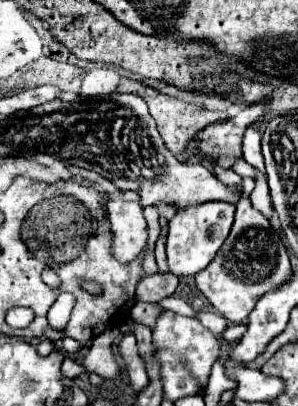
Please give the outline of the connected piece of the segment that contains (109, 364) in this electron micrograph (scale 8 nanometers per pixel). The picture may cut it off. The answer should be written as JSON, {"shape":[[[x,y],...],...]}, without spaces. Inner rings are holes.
{"shape":[[[117,329],[113,331],[105,331],[101,333],[97,339],[93,339],[93,345],[89,347],[87,355],[83,357],[83,367],[85,371],[89,373],[97,373],[105,379],[115,379],[119,375],[119,365],[115,361],[115,355],[113,355],[113,341],[117,337]]]}

